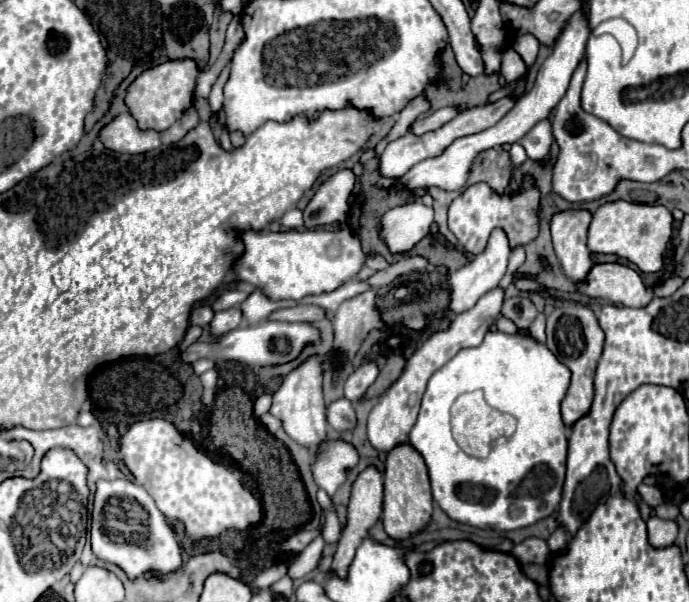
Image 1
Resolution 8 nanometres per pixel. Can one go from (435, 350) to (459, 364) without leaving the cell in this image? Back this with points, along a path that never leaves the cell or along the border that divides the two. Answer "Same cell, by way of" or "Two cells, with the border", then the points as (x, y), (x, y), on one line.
Two cells, with the border (421, 405), (430, 377), (440, 367), (443, 367), (450, 361), (456, 353), (459, 353), (460, 349), (481, 345), (486, 333), (494, 329)

